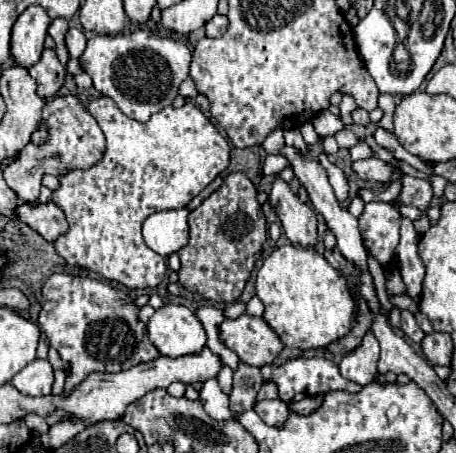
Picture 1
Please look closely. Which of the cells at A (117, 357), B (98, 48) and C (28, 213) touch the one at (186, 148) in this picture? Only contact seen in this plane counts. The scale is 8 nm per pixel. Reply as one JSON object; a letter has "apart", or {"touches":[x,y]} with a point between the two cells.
{"A":{"touches":[103,279]},"B":{"touches":[129,116]},"C":{"touches":[65,217]}}

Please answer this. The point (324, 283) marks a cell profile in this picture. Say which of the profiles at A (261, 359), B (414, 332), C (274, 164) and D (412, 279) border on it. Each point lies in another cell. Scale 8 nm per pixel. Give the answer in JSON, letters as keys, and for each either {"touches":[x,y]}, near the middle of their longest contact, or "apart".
{"A":{"touches":[273,330]},"B":"apart","C":"apart","D":"apart"}

